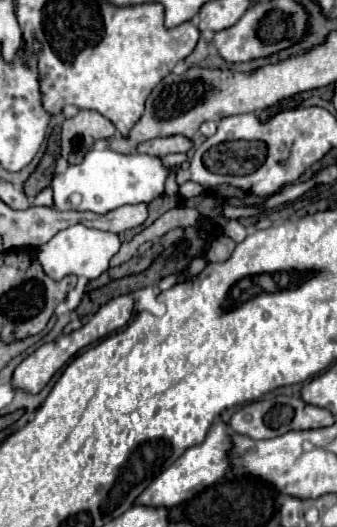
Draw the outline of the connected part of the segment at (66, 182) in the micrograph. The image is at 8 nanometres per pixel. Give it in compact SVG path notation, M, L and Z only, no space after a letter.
M110 148L90 150L82 164L70 164L64 174L56 174L52 180L54 208L59 211L75 210L106 214L124 204L152 202L164 194L164 180L168 170L160 158L148 154L118 154Z

